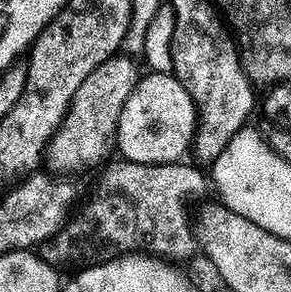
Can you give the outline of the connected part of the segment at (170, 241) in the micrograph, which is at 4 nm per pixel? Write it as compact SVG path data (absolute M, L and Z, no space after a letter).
M115 159L115 163L107 162L101 168L102 176L91 189L86 204L41 244L40 254L48 265L59 269L95 267L119 255L141 251L167 261L182 261L178 259L186 259L196 251L192 225L182 202L208 187L207 176L205 179L197 166L186 161L151 165Z

